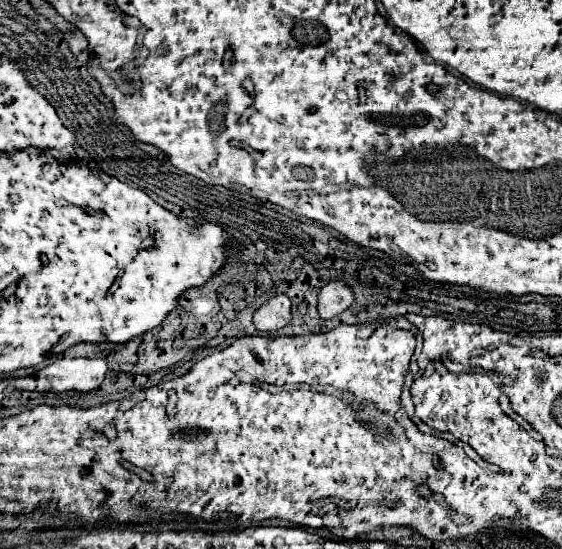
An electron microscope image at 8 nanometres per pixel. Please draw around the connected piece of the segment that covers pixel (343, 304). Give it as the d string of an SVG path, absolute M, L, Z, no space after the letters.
M329 282L325 286L325 296L319 296L319 316L329 320L349 308L353 302L353 292L343 282Z

